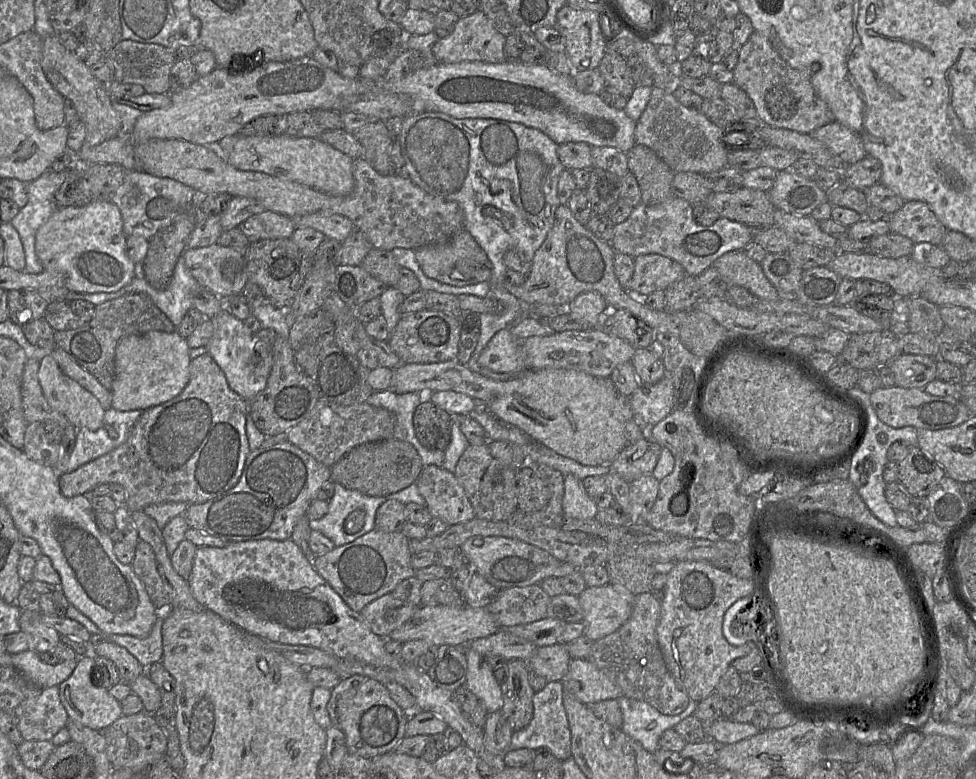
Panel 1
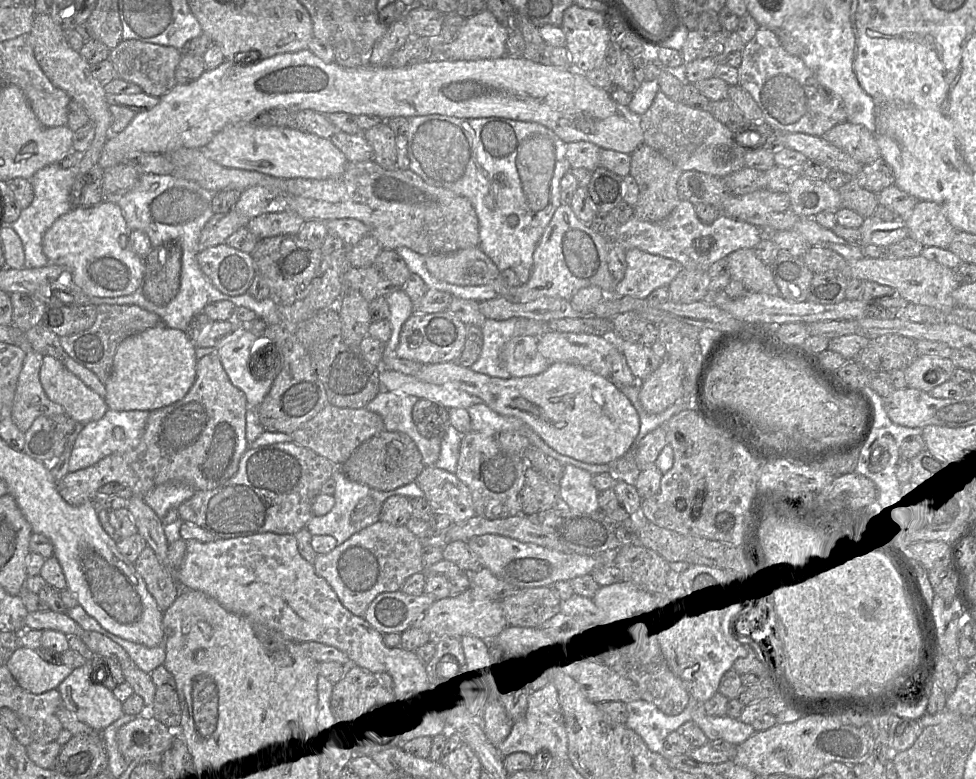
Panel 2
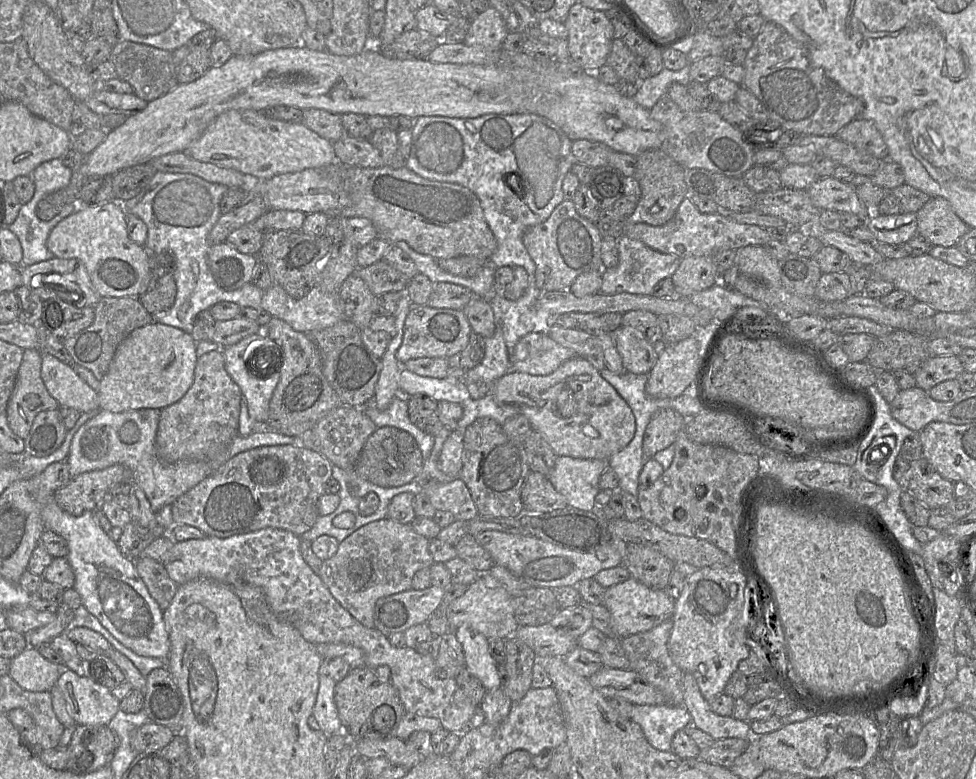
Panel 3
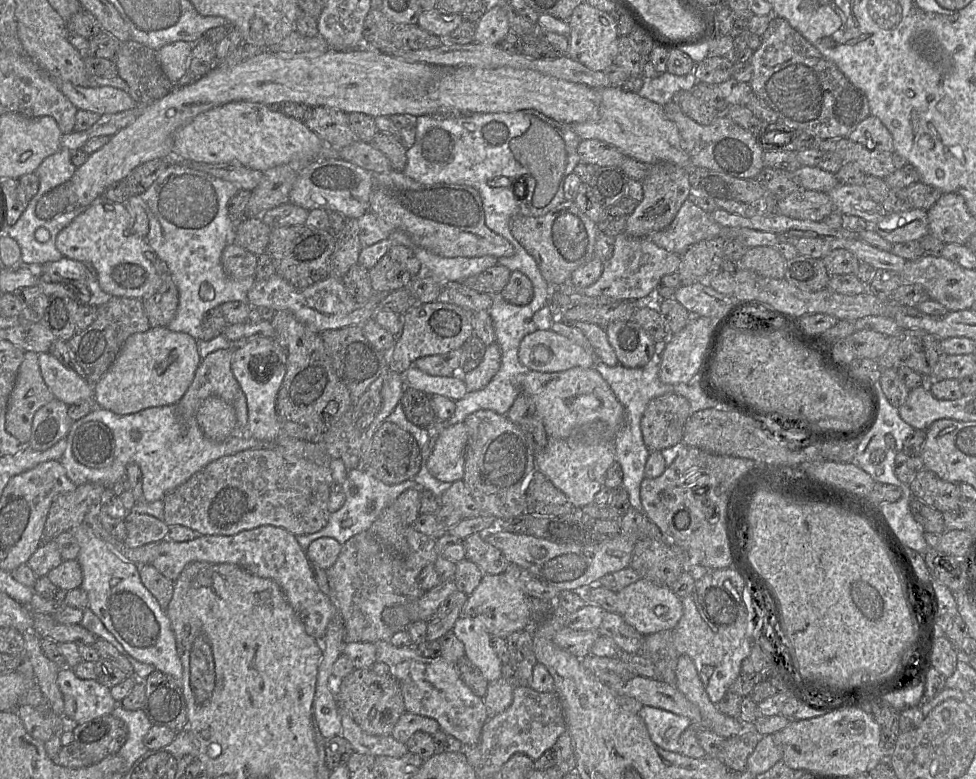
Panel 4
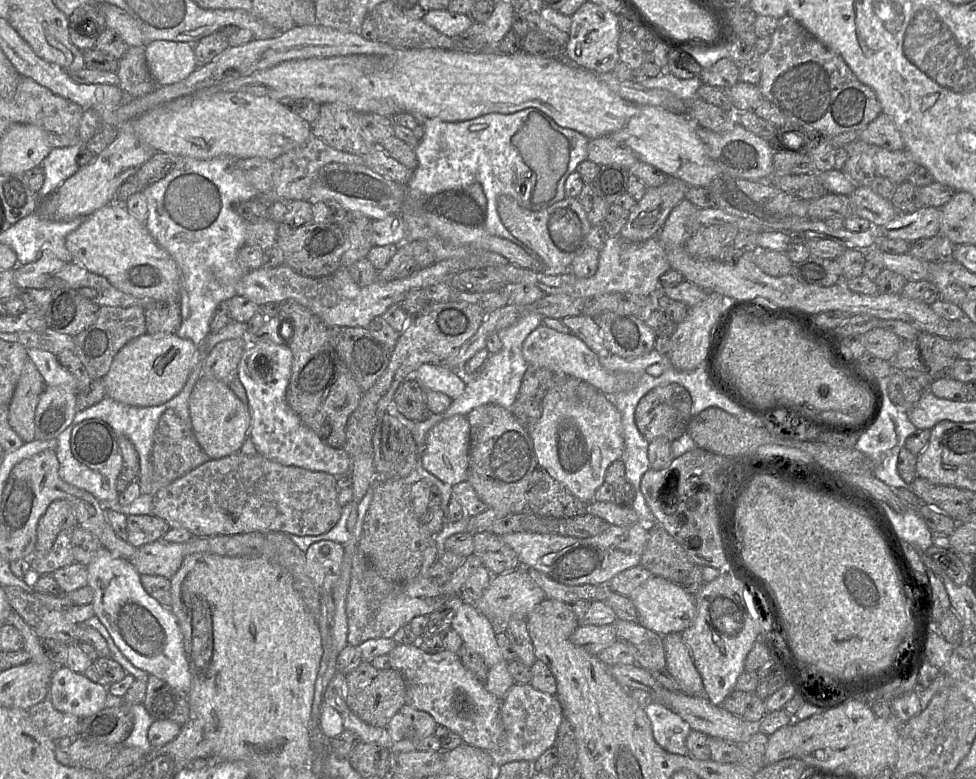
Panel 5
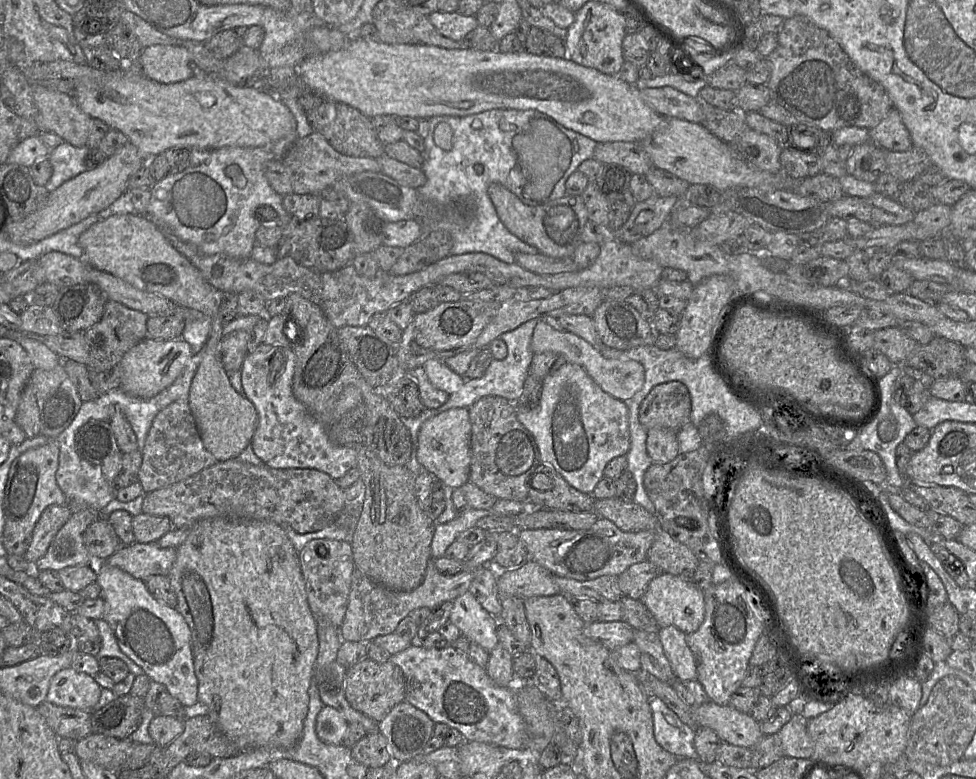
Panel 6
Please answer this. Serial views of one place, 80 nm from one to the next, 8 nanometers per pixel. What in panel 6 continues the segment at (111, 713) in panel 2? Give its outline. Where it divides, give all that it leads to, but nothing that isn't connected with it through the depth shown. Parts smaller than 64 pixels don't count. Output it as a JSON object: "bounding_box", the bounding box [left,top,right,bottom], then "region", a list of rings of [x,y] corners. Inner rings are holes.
{"bounding_box":[46,667,101,711],"region":[[[70,667],[51,678],[46,701],[62,707],[92,711],[100,698],[101,689],[93,676]]]}

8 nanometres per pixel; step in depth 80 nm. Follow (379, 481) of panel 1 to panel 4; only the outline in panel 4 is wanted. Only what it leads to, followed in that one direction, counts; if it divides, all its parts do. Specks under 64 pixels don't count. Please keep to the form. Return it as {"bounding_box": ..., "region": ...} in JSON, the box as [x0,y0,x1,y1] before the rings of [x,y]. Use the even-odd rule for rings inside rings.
{"bounding_box":[365,422,421,485],"region":[[[383,422],[372,439],[365,471],[387,485],[413,480],[421,466],[415,438],[391,422]]]}

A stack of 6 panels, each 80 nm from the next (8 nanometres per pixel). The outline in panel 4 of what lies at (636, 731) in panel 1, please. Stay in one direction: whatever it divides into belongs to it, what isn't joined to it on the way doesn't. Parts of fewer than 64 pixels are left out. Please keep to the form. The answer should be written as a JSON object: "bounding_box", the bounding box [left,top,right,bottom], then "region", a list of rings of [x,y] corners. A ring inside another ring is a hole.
{"bounding_box":[638,706,692,753],"region":[[[643,706],[638,715],[643,719],[651,740],[660,748],[680,753],[680,735],[692,725],[690,719],[663,709]]]}

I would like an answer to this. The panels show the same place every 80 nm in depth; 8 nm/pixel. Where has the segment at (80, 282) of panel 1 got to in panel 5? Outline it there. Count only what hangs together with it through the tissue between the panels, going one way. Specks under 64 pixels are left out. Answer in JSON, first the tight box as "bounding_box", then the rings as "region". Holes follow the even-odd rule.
{"bounding_box":[65,203,180,301],"region":[[[109,203],[87,216],[87,219],[71,231],[65,239],[65,246],[73,261],[89,271],[105,277],[118,290],[144,301],[180,301],[180,271],[171,255],[149,234],[145,224],[132,216],[124,203]]]}

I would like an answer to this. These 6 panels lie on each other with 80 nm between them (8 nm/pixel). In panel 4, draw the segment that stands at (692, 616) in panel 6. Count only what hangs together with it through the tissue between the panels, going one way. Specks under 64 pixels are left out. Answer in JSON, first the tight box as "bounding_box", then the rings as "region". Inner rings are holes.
{"bounding_box":[618,579,683,635],"region":[[[640,579],[619,592],[618,612],[624,621],[642,635],[649,635],[663,630],[673,630],[683,614],[681,599],[667,586]]]}

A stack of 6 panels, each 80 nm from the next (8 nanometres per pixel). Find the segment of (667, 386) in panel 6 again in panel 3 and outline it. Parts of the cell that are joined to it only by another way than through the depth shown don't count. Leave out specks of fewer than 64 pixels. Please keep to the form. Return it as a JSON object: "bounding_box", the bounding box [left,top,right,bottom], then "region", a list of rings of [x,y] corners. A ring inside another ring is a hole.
{"bounding_box":[643,408,687,458],"region":[[[670,408],[655,412],[648,423],[644,439],[643,453],[653,458],[656,453],[674,445],[679,432],[684,429],[687,418]]]}

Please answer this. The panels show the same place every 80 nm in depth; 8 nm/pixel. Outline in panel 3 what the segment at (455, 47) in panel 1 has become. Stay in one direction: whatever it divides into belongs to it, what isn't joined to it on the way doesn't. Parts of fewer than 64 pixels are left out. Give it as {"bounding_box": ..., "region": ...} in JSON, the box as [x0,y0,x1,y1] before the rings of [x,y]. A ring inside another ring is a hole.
{"bounding_box":[463,6,508,50],"region":[[[490,6],[470,21],[470,27],[463,43],[487,50],[499,50],[508,32],[501,14]]]}

